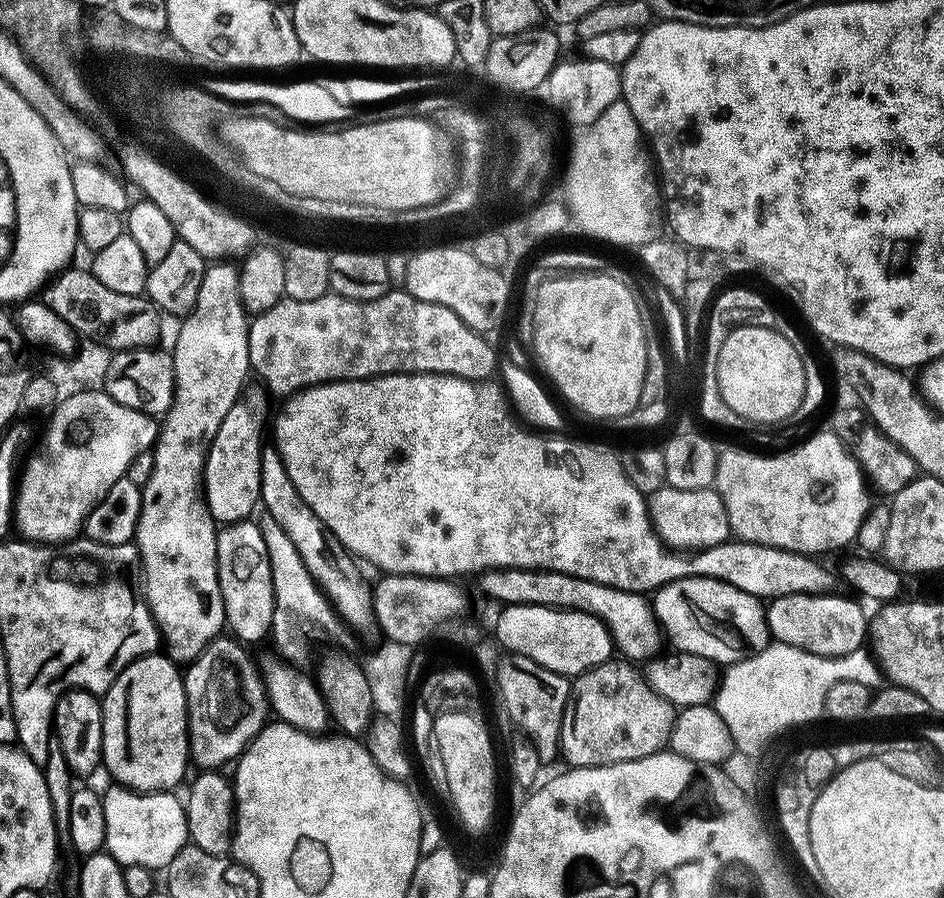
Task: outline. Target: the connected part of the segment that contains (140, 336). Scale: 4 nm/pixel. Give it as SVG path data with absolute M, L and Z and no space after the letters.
M69 266L43 289L42 300L81 337L96 341L113 353L131 348L151 348L164 336L165 313L147 295L117 294L106 290L91 270Z

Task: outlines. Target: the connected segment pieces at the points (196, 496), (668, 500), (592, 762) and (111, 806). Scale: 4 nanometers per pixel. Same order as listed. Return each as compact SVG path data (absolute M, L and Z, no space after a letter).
M212 262L205 267L202 286L198 290L196 305L187 316L179 321L180 333L176 336L176 348L171 349L172 361L174 362L174 398L172 405L162 417L162 423L158 428L158 435L154 445L154 470L150 478L142 485L142 510L138 518L136 527L136 539L134 541L136 551L140 554L140 566L142 569L142 591L144 600L148 603L150 614L154 618L156 628L160 631L163 651L171 660L175 660L177 665L184 666L201 656L208 643L215 640L217 636L225 631L224 622L224 599L218 586L218 570L216 569L216 534L218 531L217 521L212 519L208 509L208 501L204 493L204 464L207 462L208 451L210 450L214 438L218 434L218 426L222 426L222 418L230 414L230 406L240 399L245 387L244 379L250 376L250 365L248 362L248 326L250 323L249 313L245 312L243 304L240 302L240 274L237 265L232 262Z
M665 486L651 493L646 503L652 529L661 544L669 550L693 554L703 551L704 548L718 546L729 539L730 529L726 518L726 506L715 487L702 490L678 490Z
M613 658L588 671L580 673L570 684L570 699L564 709L564 724L560 728L561 757L565 756L573 768L590 768L602 764L621 764L638 758L646 758L669 747L672 729L676 726L678 709L651 687L645 673L627 659Z
M112 786L112 789L107 793L103 793L102 799L104 801L104 817L106 818L106 838L104 839L104 848L108 855L113 856L124 868L130 866L142 866L143 868L151 868L153 870L167 869L174 857L178 855L181 850L186 847L190 840L190 816L184 813L184 808L180 805L180 800L176 794L172 792L133 792L131 788L122 788L119 786Z

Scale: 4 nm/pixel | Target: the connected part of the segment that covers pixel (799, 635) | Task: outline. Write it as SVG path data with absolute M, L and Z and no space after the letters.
M786 594L767 605L768 631L773 641L789 644L819 656L846 656L865 647L869 617L864 608L846 596Z

